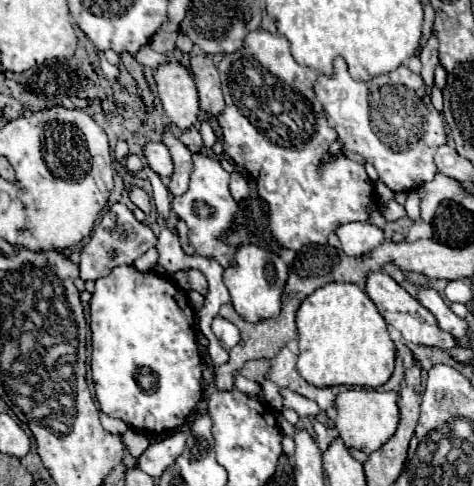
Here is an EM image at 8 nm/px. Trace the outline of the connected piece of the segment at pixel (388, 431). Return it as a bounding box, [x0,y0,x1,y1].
[336,389,400,453]

